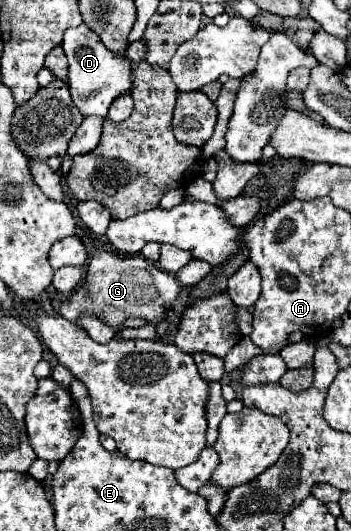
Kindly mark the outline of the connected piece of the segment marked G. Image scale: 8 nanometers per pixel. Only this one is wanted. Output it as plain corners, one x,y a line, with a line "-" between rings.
95,251
87,267
85,283
63,301
59,313
73,323
77,323
81,315
91,315
113,329
121,329
127,323
127,319
139,317
145,319
147,325
153,325
157,337
161,339
169,325
167,309
175,301
179,291
181,285
173,273
161,271
141,255
119,257
109,251

